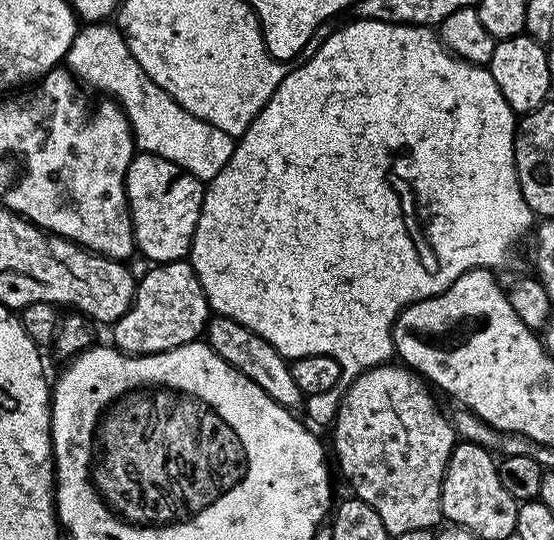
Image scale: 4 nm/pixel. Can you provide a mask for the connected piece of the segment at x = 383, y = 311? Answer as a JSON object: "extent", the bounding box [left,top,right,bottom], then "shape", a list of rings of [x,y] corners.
{"extent":[65,19,536,375],"shape":[[[354,19],[351,25],[336,30],[303,65],[295,64],[295,69],[287,72],[270,102],[256,115],[256,119],[252,119],[248,131],[235,141],[235,138],[220,131],[220,127],[212,127],[212,123],[204,123],[204,119],[196,119],[196,115],[184,111],[184,107],[180,107],[168,91],[152,83],[144,67],[136,63],[121,28],[110,24],[114,23],[105,20],[83,24],[75,32],[72,47],[66,52],[65,68],[83,86],[91,85],[102,95],[117,101],[126,112],[130,130],[134,132],[134,144],[141,152],[168,159],[168,163],[176,163],[176,167],[188,171],[197,181],[208,183],[202,194],[202,210],[188,260],[200,279],[200,287],[204,287],[211,310],[217,316],[232,319],[248,331],[260,335],[260,339],[276,347],[281,357],[293,359],[328,355],[340,363],[346,375],[357,375],[366,369],[387,364],[396,353],[394,324],[406,306],[440,295],[470,269],[493,270],[494,261],[502,261],[509,255],[510,241],[516,240],[530,224],[535,224],[536,214],[528,207],[520,191],[514,162],[516,115],[508,103],[504,103],[504,95],[500,95],[500,87],[496,87],[496,79],[492,79],[489,68],[458,60],[444,48],[433,28]]]}

